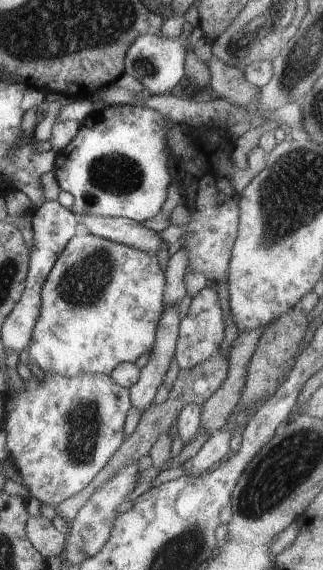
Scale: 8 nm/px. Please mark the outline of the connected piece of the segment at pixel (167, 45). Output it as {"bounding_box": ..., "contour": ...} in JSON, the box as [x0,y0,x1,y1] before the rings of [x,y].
{"bounding_box":[124,26,204,95],"contour":[[[197,26],[193,29],[193,33],[185,39],[181,37],[169,38],[159,35],[141,35],[133,41],[133,45],[129,47],[125,57],[124,73],[139,80],[144,87],[144,93],[150,95],[165,95],[171,91],[183,79],[185,58],[187,51],[192,50],[195,43],[199,41],[199,37],[204,37],[201,29]]]}

